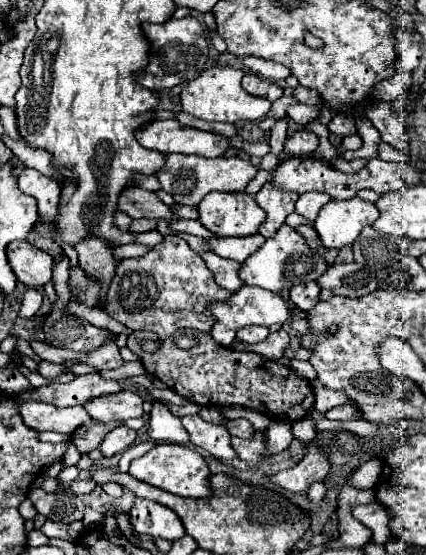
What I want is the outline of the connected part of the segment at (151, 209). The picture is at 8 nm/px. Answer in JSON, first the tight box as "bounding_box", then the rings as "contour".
{"bounding_box":[118,187,178,221],"contour":[[[128,187],[122,195],[120,195],[120,203],[118,203],[120,211],[130,215],[132,219],[166,219],[176,221],[178,217],[172,213],[172,209],[168,205],[164,205],[156,193],[150,193],[142,187]]]}

